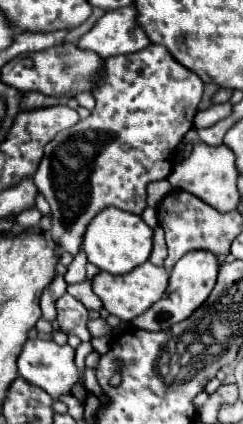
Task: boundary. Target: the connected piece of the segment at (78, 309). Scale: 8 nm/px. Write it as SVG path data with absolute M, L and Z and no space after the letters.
M63 294L57 300L57 322L61 332L65 334L75 334L79 336L83 342L91 340L89 332L87 332L87 308L75 300L71 294Z

